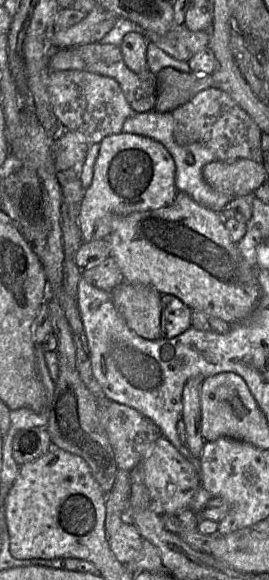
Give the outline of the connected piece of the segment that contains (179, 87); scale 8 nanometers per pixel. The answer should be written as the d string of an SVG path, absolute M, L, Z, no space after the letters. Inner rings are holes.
M165 67L156 74L157 92L154 110L160 113L172 112L190 101L197 93L214 87L209 75L193 72L181 72L172 67Z

